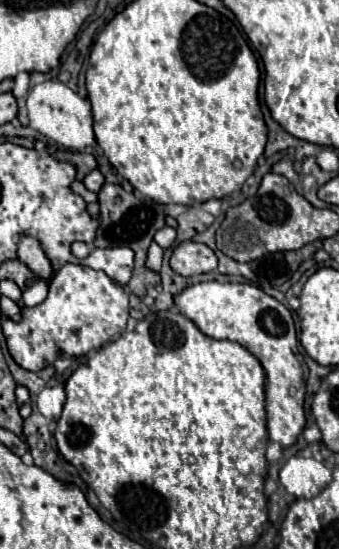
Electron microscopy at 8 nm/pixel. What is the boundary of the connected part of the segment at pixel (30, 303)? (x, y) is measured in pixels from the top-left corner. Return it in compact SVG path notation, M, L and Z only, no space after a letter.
M45 281L33 283L23 291L23 305L25 307L35 307L41 301L45 301L45 297L47 297L47 283Z

